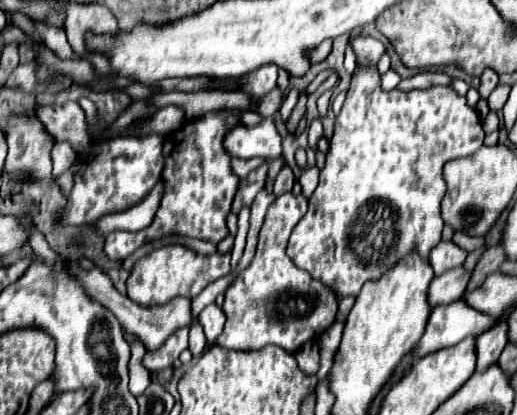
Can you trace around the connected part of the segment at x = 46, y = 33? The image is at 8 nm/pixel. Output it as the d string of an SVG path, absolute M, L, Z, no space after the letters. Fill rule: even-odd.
M34 20L34 25L44 39L47 47L56 53L57 57L62 60L74 58L74 52L67 41L63 28L48 26L39 20Z

